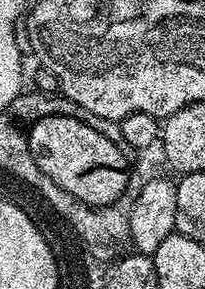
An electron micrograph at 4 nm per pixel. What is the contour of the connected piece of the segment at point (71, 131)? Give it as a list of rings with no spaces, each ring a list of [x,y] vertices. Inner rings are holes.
[[[52,115],[32,124],[27,134],[35,165],[39,165],[59,189],[71,193],[79,203],[110,207],[123,193],[131,170],[131,164],[125,160],[126,152],[118,144],[107,141],[103,133],[91,129],[91,125],[71,117]]]

